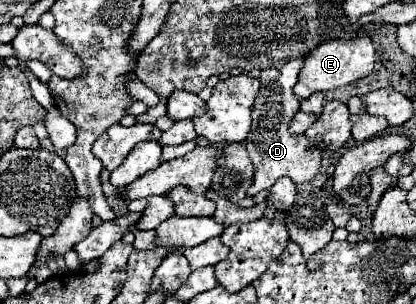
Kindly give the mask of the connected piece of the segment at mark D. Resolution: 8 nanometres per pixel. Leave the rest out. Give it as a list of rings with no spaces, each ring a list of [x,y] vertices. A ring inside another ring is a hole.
[[[296,58],[286,62],[282,68],[268,68],[262,70],[260,76],[260,92],[256,94],[254,100],[254,112],[252,112],[252,142],[246,142],[248,154],[254,164],[254,184],[248,188],[250,196],[256,196],[260,190],[270,188],[278,178],[288,176],[292,182],[302,184],[310,182],[321,166],[322,150],[312,148],[308,150],[308,140],[306,136],[294,138],[288,132],[288,126],[298,112],[298,98],[294,96],[292,88],[298,80],[298,72],[304,64],[304,58]]]

